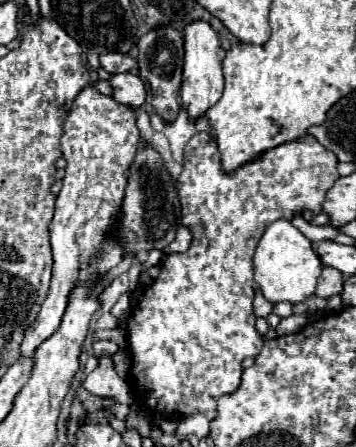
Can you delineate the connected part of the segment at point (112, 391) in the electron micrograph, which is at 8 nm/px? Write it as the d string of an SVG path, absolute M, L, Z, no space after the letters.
M99 358L99 366L85 378L83 388L93 396L113 398L117 404L131 404L131 392L127 382L113 370L111 358Z

